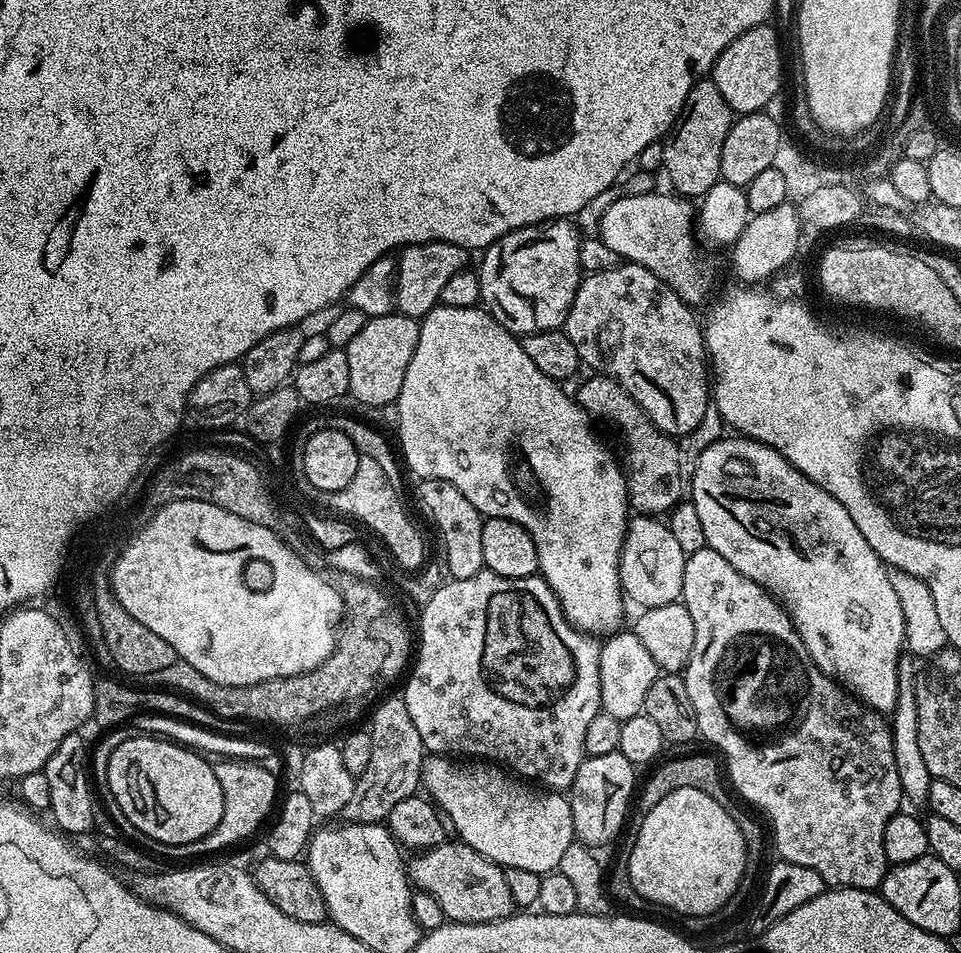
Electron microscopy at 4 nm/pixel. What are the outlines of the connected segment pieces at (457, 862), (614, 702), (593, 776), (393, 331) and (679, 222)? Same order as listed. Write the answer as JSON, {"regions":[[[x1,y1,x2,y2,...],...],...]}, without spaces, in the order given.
{"regions":[[[445,842,417,851,413,856,416,857,406,864,409,881,419,891,434,894,449,921,458,924,494,923,513,915,514,905,506,887,504,869,485,856,479,856,468,844]],[[617,630,603,641,600,650,600,706,602,711,618,718,621,722,632,716,641,715,646,698,646,690,654,686,661,670,654,657,646,651,646,646,638,642,635,631]],[[618,750,610,754,585,757,568,789,576,840,579,843,585,847,599,848,623,831,638,786,636,772,636,766]],[[393,310,385,316,373,316,362,326,362,331,344,349,346,362,350,365,351,399,368,408,381,410,387,404,394,404,400,397,402,378,406,378,406,366,414,358,414,346,418,346,420,320,415,316,402,316]],[[636,192,633,196,620,196,617,200,610,201,600,216,598,235,621,261,646,266,646,270,665,280,688,305,697,306,712,292,712,272,696,245,698,228,694,223,693,205,691,208,687,199,665,192]]]}

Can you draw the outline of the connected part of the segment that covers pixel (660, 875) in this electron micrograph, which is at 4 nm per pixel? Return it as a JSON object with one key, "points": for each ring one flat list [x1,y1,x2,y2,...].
{"points":[[674,790,674,794,666,794,646,818,642,818,642,826,631,841,626,861,629,864,630,882,637,891,639,899,652,904,661,904,681,917,690,915,709,915,719,911,738,890,742,878,748,851,744,845,744,835,738,826,735,815,729,809,714,802,710,794,702,794,702,790]]}

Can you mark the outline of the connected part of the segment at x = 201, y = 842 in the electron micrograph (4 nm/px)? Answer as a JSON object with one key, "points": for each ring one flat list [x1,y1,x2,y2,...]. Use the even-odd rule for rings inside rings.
{"points":[[217,759,212,764,214,778,218,778,218,786,222,786,222,822,206,834,206,838,198,838,198,842,186,842,185,844,156,844,154,848,157,857,168,856,176,860,179,856,196,856,192,858,204,858,207,852,220,852,231,844,240,844,248,840,260,828,264,819,267,821,273,815,278,804,276,796,276,783,278,777,262,770,262,766,255,760,249,759]]}

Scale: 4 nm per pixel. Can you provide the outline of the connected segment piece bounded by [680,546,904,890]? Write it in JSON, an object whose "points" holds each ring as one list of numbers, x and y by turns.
{"points":[[705,546,702,550,694,550,685,555,680,595,686,610,690,610,691,620,694,621,694,650,688,659,683,678,686,682,686,691,690,694,690,702,694,706,696,731,717,748,715,751,722,760,724,755,726,776,730,784,732,779,731,787,735,795,739,799,741,796,742,799,749,800,754,807,761,808,768,815,768,820,772,823,772,836,776,839,777,850,780,851,779,859,794,862,798,866,806,866,809,870,822,874,825,885,833,888,879,889,890,867,886,850,882,846,882,834,886,834,886,822,890,822,890,818,894,818,897,812,901,811,904,800,902,786,899,785,898,769,895,766,895,750,889,721,881,713,874,712,868,705,860,703,832,677,827,676,810,658,783,604,762,586,758,586,758,582,750,582,746,574,738,574,738,570,734,570,734,566,730,566,730,562,726,562,726,558,718,554,718,550]]}

